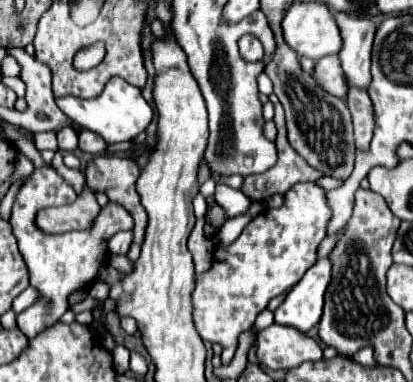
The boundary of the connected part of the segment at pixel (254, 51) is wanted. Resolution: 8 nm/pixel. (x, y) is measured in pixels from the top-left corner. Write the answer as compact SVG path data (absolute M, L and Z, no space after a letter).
M244 35L244 37L240 37L238 47L240 47L240 55L242 55L246 61L264 61L264 63L268 63L268 61L272 59L272 57L266 57L266 55L264 55L262 43L260 43L254 35Z

